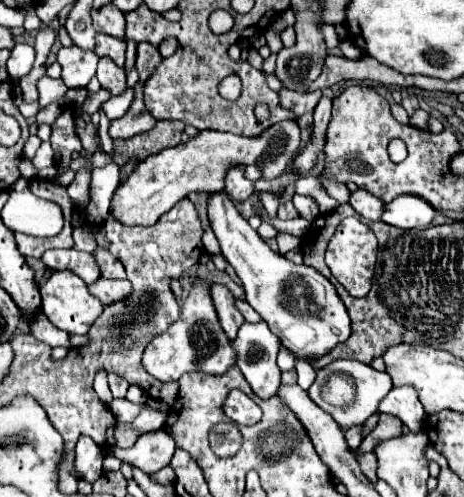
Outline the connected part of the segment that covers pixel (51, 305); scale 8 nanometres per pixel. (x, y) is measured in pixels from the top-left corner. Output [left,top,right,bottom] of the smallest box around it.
[41,271,103,335]

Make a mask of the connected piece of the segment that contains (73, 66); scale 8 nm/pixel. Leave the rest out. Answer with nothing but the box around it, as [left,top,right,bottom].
[57,45,99,87]

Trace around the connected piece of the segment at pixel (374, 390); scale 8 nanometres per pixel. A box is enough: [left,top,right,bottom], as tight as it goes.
[309,359,393,431]

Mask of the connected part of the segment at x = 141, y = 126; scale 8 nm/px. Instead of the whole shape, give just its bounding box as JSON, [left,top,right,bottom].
[109,93,155,139]

